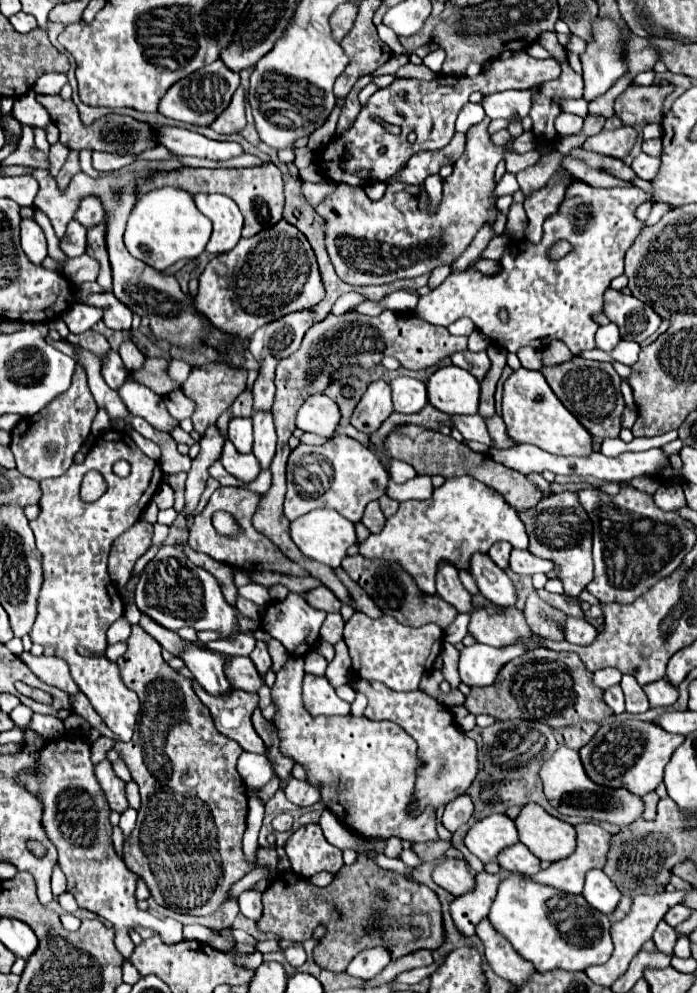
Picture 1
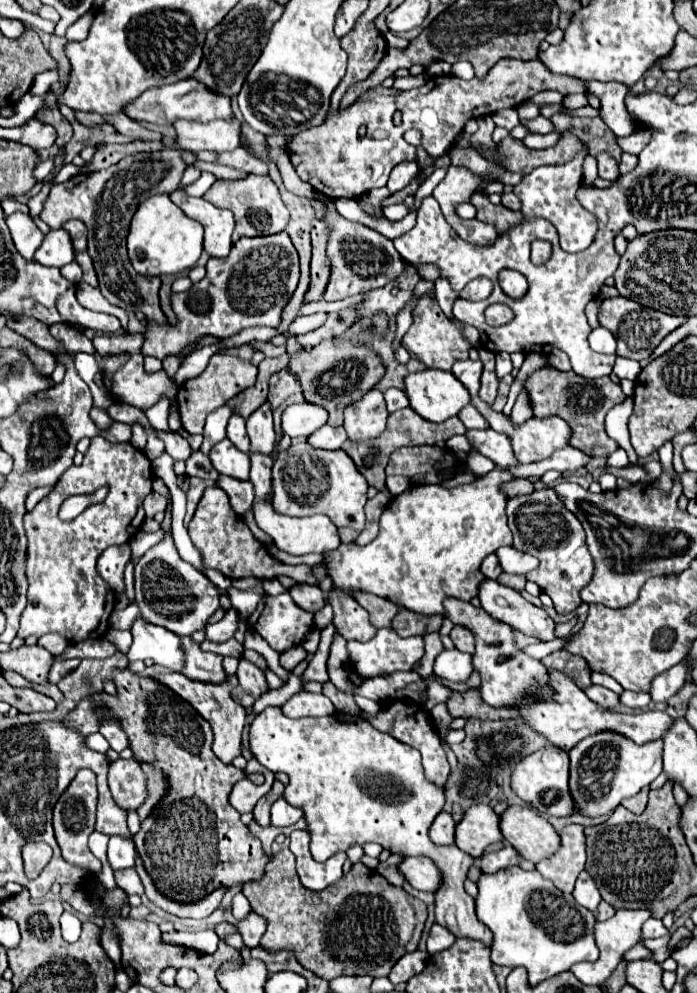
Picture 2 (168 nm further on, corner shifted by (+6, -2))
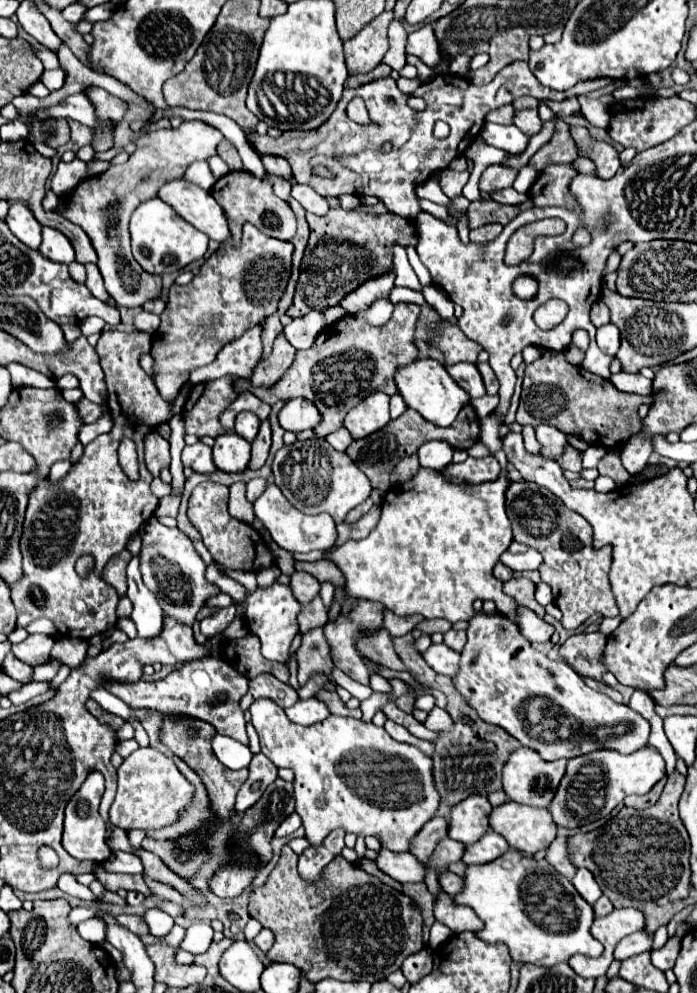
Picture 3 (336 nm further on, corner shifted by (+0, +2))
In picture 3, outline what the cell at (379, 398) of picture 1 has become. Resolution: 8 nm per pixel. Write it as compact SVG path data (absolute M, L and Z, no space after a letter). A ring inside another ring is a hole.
M375 392L345 416L345 428L353 438L365 438L387 426L389 420L389 396Z

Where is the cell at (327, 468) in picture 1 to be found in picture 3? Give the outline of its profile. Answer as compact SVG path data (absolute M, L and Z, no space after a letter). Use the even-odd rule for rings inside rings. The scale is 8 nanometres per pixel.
M305 440L291 446L283 446L273 460L273 478L281 488L283 496L303 514L321 514L327 512L339 524L345 516L365 502L371 492L369 478L351 462L345 452L337 452L333 446L327 446L325 440Z

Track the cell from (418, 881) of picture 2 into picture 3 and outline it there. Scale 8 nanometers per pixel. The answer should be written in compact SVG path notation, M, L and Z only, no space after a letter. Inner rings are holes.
M381 848L379 858L377 858L377 866L389 874L391 878L399 880L399 882L423 882L427 876L427 868L423 862L419 862L417 856L413 856L411 852L391 852L387 848Z

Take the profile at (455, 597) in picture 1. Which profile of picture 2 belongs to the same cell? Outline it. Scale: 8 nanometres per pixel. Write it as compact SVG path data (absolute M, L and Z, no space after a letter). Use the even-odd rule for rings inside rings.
M447 598L445 600L447 618L457 624L465 626L475 636L475 652L473 652L473 670L481 676L479 694L481 700L493 708L515 708L521 716L521 720L541 734L551 746L557 746L559 750L571 750L577 742L585 740L587 736L593 736L597 732L617 732L635 744L645 744L651 740L661 738L667 728L671 726L671 718L665 712L653 710L653 712L641 712L641 714L621 714L603 706L597 706L597 702L589 700L585 692L563 672L559 670L547 670L539 660L527 656L523 650L515 646L515 634L509 628L509 624L499 622L491 618L483 608L475 608L473 604ZM543 686L549 686L553 690L551 698L543 698L539 692Z

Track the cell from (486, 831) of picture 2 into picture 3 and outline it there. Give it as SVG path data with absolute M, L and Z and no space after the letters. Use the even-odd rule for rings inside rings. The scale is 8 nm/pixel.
M471 796L459 802L455 810L451 810L449 820L449 836L463 844L479 842L489 830L489 814L493 806L485 796Z

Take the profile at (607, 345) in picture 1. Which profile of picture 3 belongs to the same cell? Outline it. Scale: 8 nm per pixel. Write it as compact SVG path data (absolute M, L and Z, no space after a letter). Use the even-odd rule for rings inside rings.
M605 324L597 328L597 344L605 354L615 356L619 350L619 330L615 324Z

